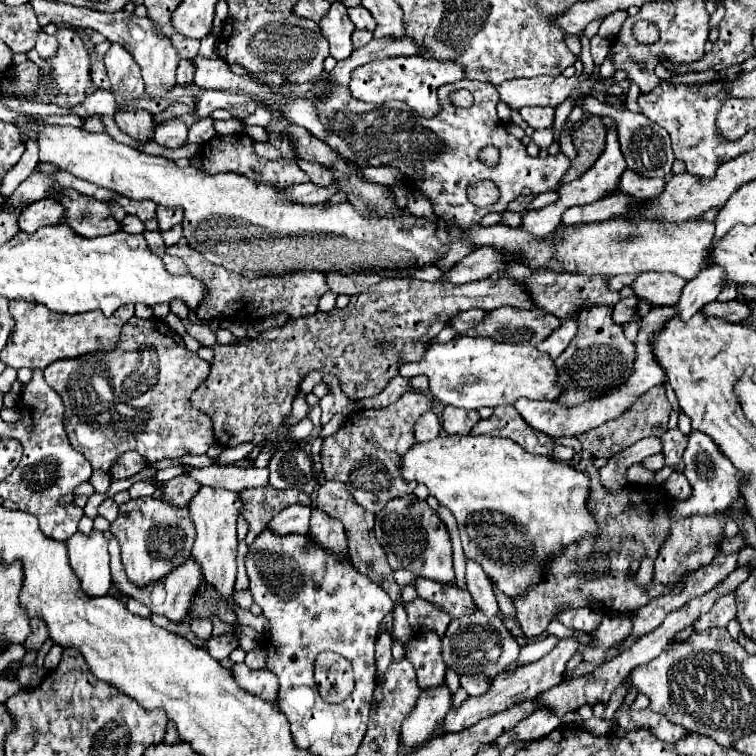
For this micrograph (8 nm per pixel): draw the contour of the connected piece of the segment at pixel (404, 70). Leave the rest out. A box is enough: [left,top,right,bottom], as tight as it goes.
[351,56,465,118]

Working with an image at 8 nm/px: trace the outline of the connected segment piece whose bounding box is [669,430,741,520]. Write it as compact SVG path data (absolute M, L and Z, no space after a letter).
M691 432L689 438L703 438L703 440L689 440L685 454L683 454L683 462L685 462L685 470L683 474L687 476L693 492L691 496L673 507L669 516L671 520L677 518L685 518L685 516L693 516L693 514L701 514L701 516L711 516L713 512L723 512L731 506L731 502L735 502L735 498L739 498L739 480L741 480L741 472L737 472L737 468L725 460L725 456L721 456L717 452L717 446L713 444L713 440L701 432Z

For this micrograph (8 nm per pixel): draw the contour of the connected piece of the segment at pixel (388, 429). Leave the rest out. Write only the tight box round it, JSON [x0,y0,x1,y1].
[321,392,431,512]

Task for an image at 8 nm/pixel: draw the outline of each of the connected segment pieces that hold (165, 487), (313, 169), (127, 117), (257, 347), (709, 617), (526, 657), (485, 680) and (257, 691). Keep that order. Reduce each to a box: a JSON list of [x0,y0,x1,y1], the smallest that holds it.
[[155,476,199,506],[297,160,333,186],[115,108,153,142],[191,278,535,452],[693,594,737,632],[503,636,559,672],[461,672,493,696],[233,664,277,700]]

